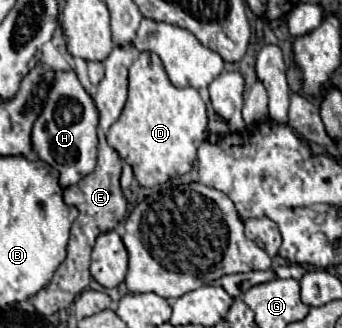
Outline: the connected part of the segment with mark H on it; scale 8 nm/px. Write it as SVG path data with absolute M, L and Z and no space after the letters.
M58 71L42 113L38 115L32 127L32 147L40 161L48 163L60 173L62 189L76 185L86 173L94 171L96 155L98 155L98 109L94 99L86 93L84 85L76 77L74 71Z

